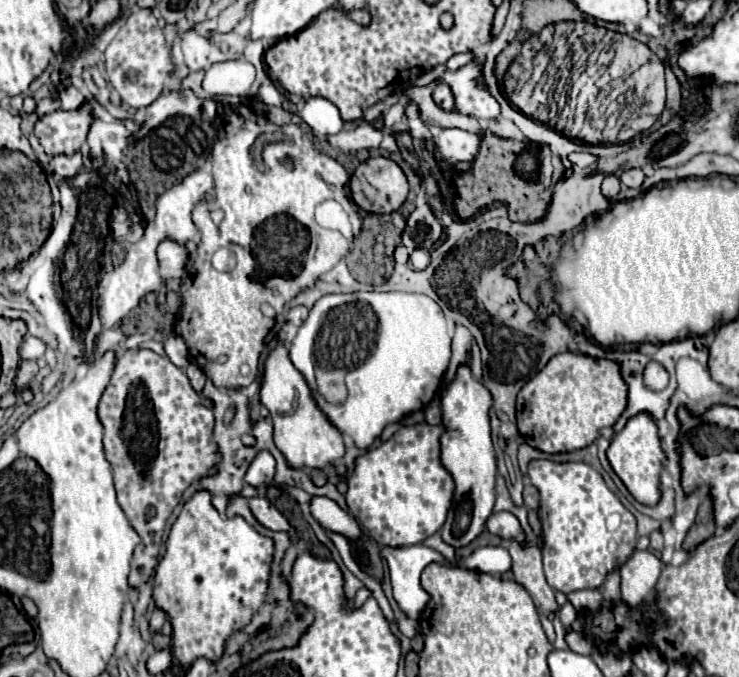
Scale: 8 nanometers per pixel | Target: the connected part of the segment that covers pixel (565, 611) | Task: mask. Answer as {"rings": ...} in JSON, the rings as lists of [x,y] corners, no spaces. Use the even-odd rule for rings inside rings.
{"rings":[[[566,602],[558,612],[558,617],[562,624],[566,627],[570,627],[572,623],[575,621],[578,613],[572,605],[570,605],[570,602]]]}

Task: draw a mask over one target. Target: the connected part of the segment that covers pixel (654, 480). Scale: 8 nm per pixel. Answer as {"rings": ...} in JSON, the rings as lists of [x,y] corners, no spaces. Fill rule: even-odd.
{"rings":[[[640,413],[632,417],[626,427],[614,435],[610,447],[608,447],[608,461],[614,469],[614,473],[622,479],[626,489],[632,493],[632,497],[642,503],[642,505],[656,505],[660,499],[658,491],[658,475],[660,475],[660,461],[664,459],[658,433],[656,433],[656,423],[650,415]]]}

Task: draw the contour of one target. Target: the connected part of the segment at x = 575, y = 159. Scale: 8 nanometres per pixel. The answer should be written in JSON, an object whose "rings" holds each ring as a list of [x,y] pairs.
{"rings":[[[572,153],[570,155],[570,161],[574,163],[574,165],[578,165],[578,167],[590,167],[590,165],[594,165],[596,163],[596,155],[592,155],[592,153]]]}

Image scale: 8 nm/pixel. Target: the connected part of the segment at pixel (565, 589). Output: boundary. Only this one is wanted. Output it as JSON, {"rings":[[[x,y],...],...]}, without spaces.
{"rings":[[[532,461],[528,465],[528,475],[540,491],[538,515],[542,521],[542,553],[548,585],[564,595],[600,587],[608,573],[620,569],[634,553],[634,515],[606,487],[600,473],[586,463]]]}

